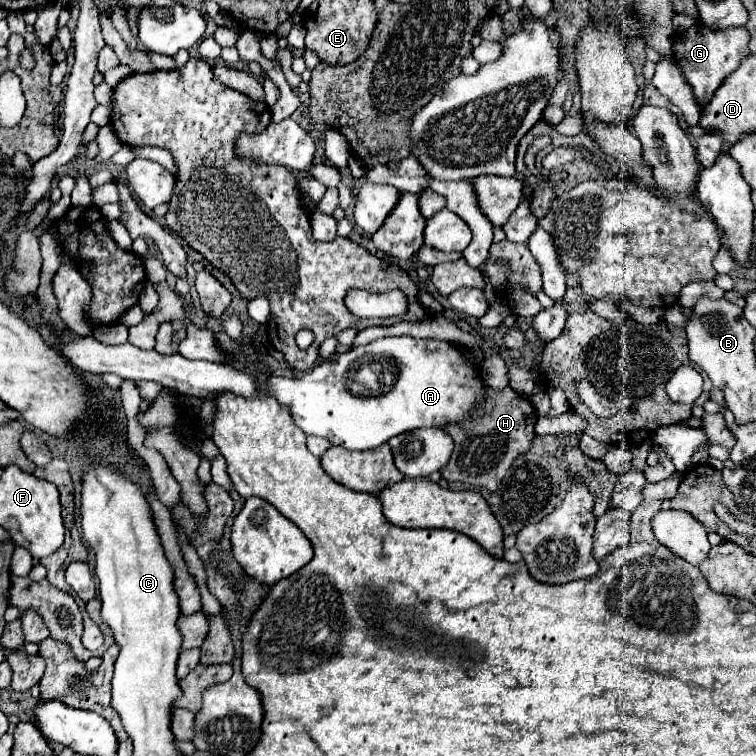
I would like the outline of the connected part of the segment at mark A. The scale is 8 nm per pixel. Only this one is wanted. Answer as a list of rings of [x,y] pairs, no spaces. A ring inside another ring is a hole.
[[[403,335],[403,337],[377,339],[365,347],[353,347],[335,359],[327,359],[315,365],[313,371],[305,373],[295,381],[287,377],[271,377],[269,391],[281,401],[281,405],[287,405],[291,409],[295,425],[301,427],[307,435],[325,437],[333,445],[343,445],[351,451],[365,451],[365,449],[375,449],[381,443],[387,443],[391,437],[405,431],[413,431],[419,427],[445,427],[445,423],[457,423],[467,419],[467,411],[483,399],[483,379],[477,367],[465,363],[461,353],[451,343],[435,341],[435,339],[415,339],[415,337]],[[379,355],[391,357],[395,361],[397,381],[393,385],[393,391],[379,397],[351,395],[343,383],[343,369],[347,373],[355,361],[367,359],[367,357],[379,357]]]

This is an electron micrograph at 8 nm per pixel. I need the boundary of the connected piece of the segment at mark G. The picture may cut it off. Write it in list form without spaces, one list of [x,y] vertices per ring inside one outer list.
[[[703,25],[689,27],[675,43],[675,63],[681,67],[683,77],[691,83],[695,99],[701,107],[705,107],[719,85],[741,65],[741,61],[749,55],[749,31],[745,27],[729,27],[723,31],[713,31]]]

